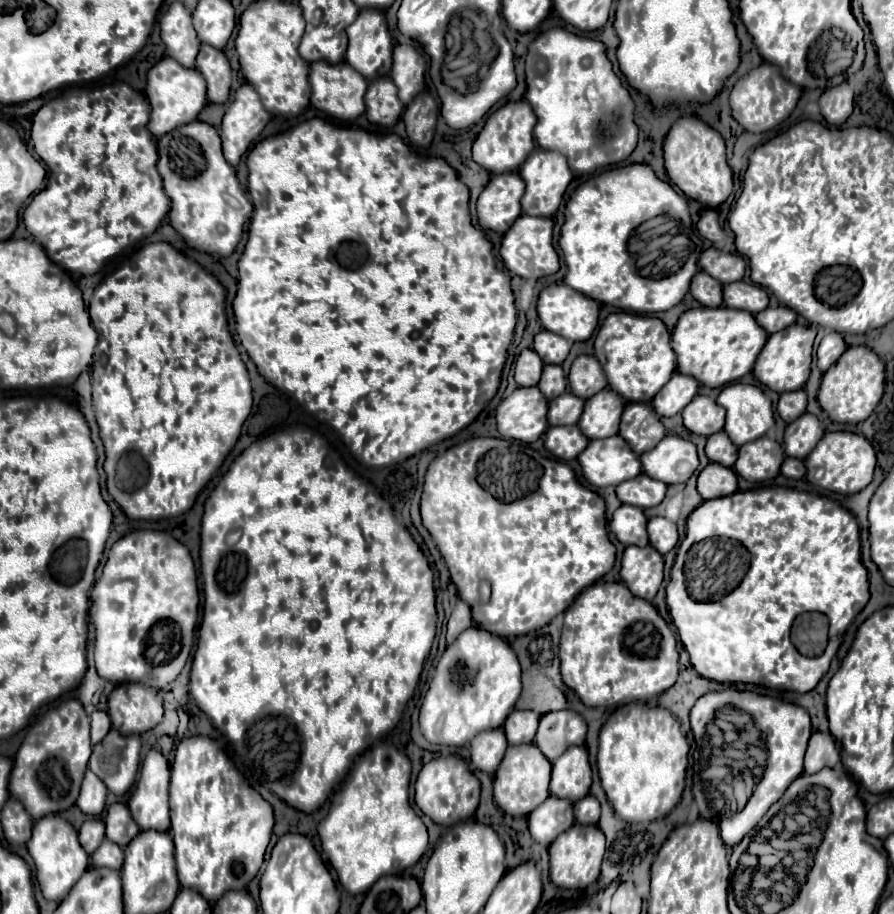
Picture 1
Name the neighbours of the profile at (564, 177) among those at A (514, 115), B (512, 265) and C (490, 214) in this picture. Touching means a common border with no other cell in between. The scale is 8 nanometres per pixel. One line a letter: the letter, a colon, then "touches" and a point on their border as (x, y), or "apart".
A: touches (526, 160)
B: touches (536, 216)
C: touches (524, 191)

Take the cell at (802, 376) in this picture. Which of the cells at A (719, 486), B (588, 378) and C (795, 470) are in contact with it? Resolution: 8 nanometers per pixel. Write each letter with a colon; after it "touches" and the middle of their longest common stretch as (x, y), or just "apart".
A: apart
B: apart
C: apart

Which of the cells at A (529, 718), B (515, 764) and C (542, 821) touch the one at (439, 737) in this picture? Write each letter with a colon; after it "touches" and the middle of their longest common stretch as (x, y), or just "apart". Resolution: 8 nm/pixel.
A: touches (506, 718)
B: apart
C: apart

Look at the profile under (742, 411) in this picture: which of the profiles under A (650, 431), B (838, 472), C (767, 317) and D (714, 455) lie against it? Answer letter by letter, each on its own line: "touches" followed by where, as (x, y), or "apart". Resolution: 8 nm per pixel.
A: apart
B: apart
C: apart
D: touches (730, 439)

